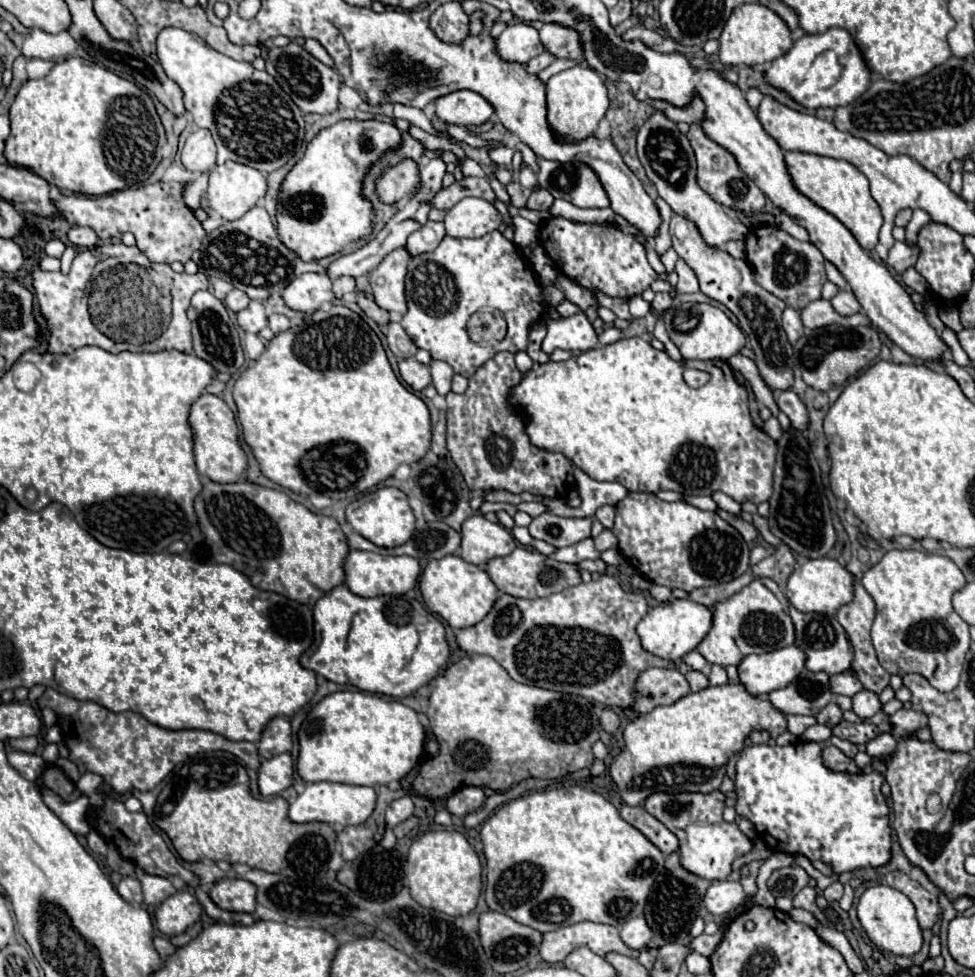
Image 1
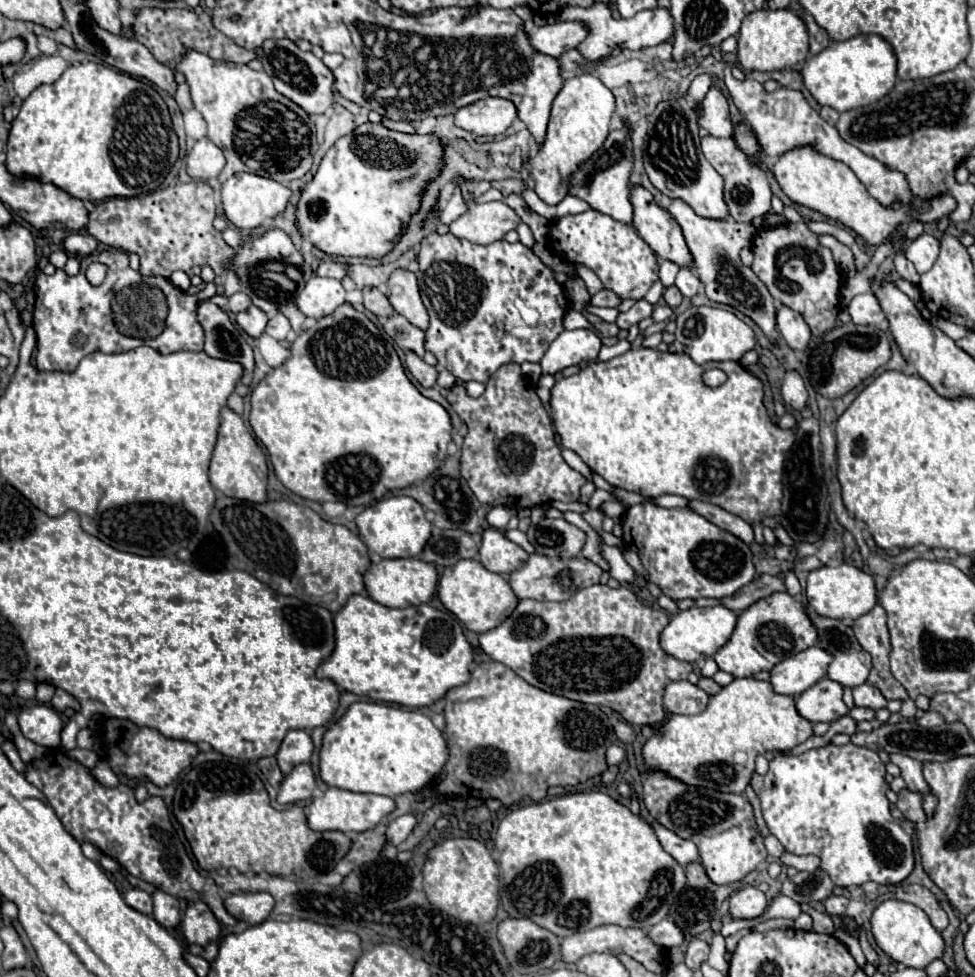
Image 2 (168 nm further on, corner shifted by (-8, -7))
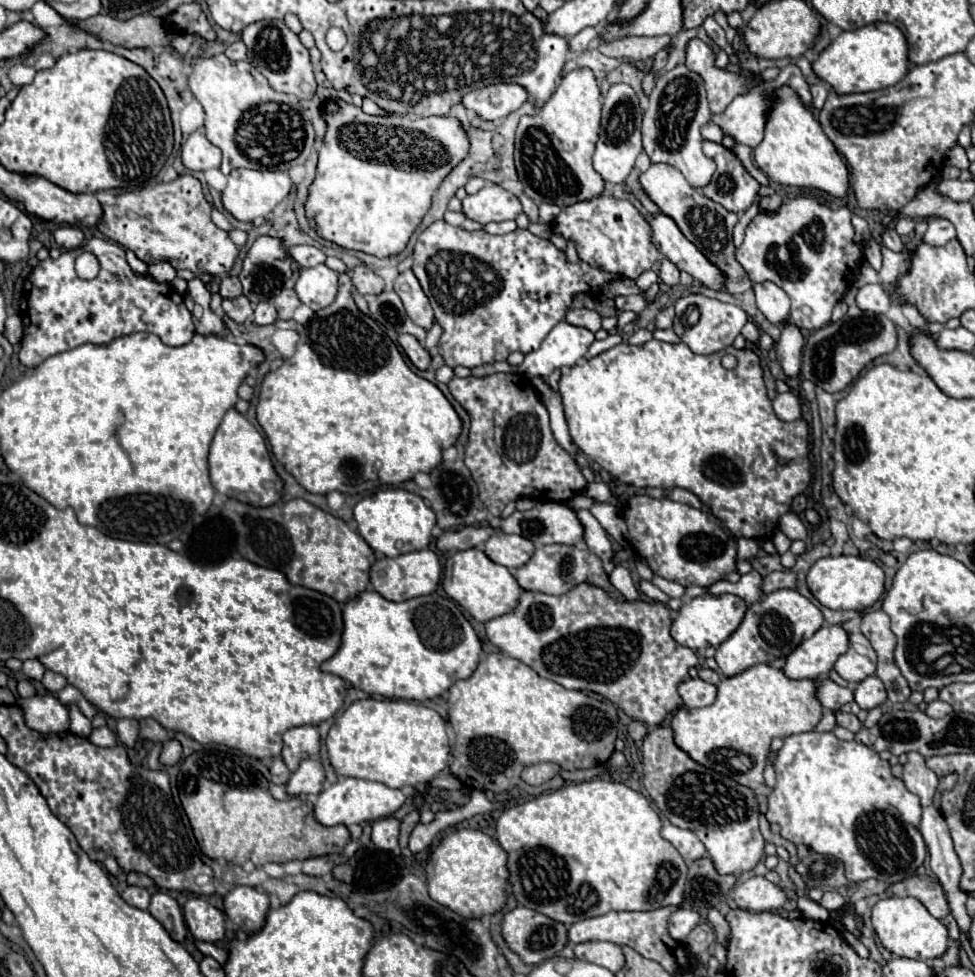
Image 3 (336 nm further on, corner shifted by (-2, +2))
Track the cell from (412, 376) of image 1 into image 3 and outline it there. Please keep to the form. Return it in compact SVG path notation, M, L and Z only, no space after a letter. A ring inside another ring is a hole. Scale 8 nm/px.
M399 335L399 345L403 347L403 351L407 353L407 357L411 359L411 363L417 369L427 369L431 363L431 355L427 353L427 349L413 337L413 335Z

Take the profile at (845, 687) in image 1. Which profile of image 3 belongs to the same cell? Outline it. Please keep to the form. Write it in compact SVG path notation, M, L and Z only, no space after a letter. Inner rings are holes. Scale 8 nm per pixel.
M871 675L865 681L861 681L859 685L855 685L855 703L861 709L869 711L869 709L881 707L885 701L887 701L887 691L879 677Z

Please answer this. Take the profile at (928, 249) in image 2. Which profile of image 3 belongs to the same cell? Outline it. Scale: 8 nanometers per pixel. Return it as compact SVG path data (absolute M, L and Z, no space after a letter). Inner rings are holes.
M933 217L929 221L929 229L923 237L923 243L927 243L927 245L945 245L953 237L955 237L955 227L951 225L951 221L941 219L941 217Z

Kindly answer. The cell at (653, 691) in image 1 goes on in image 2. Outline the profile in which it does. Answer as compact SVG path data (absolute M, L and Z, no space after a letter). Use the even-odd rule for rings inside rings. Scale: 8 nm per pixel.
M689 680L669 682L663 694L663 708L669 714L699 714L705 710L709 694L691 684Z

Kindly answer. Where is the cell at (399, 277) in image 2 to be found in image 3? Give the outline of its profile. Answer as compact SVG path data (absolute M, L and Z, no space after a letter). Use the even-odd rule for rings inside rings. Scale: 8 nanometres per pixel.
M405 271L401 273L395 283L393 283L395 293L401 297L405 311L409 315L409 319L413 323L417 323L423 329L431 329L435 317L433 317L433 309L431 303L427 301L427 295L423 293L417 277L413 275L413 271Z

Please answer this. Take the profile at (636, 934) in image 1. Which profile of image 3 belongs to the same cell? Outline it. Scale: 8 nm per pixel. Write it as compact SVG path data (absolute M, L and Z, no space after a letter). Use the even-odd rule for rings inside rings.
M693 909L675 911L669 921L671 937L677 941L685 941L685 937L691 933L691 929L695 929L695 925L699 925L699 919L701 919L701 915Z

